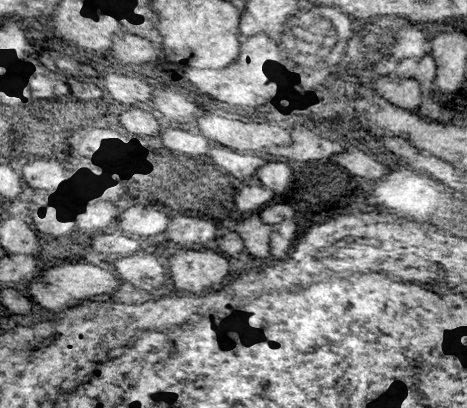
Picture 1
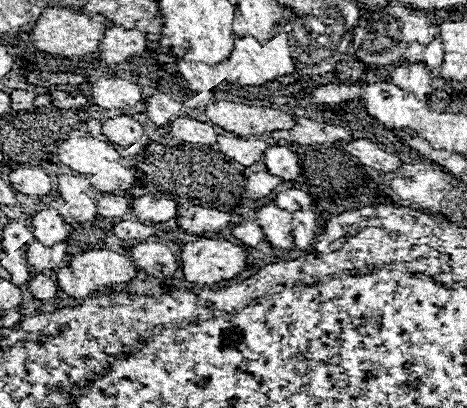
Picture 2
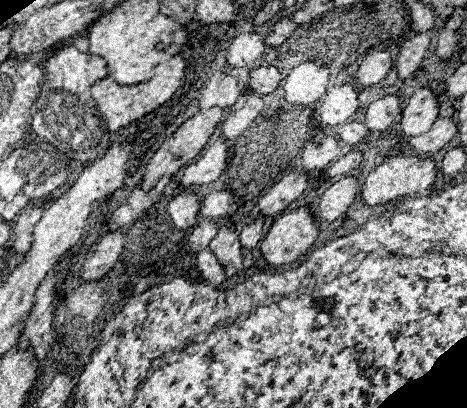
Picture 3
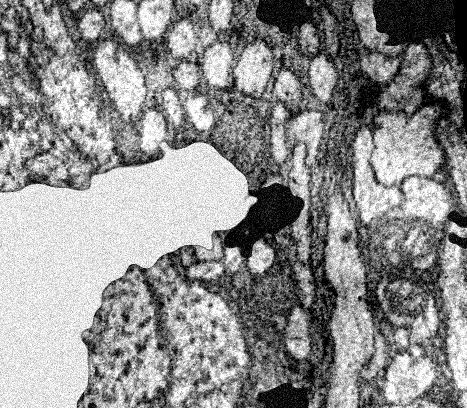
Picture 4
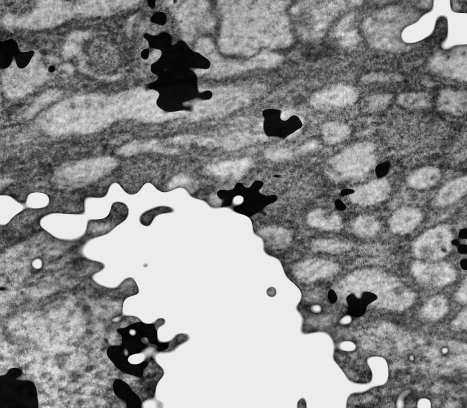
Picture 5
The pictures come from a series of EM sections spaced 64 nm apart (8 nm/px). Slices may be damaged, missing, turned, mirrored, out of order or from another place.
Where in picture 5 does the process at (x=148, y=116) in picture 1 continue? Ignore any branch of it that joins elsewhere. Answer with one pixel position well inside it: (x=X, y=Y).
(x=331, y=133)

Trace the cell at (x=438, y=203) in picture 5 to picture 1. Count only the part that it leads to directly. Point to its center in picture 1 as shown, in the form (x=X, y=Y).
(x=2, y=177)

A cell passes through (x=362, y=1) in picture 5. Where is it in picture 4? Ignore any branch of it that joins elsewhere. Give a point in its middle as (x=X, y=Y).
(x=405, y=93)

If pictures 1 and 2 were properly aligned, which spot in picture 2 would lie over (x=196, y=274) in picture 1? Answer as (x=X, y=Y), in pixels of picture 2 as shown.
(x=207, y=262)

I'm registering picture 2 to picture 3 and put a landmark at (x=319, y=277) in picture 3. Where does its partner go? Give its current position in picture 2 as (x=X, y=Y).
(x=214, y=315)

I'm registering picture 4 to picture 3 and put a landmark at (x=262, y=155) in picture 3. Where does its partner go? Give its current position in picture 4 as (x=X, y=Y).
(x=242, y=153)

